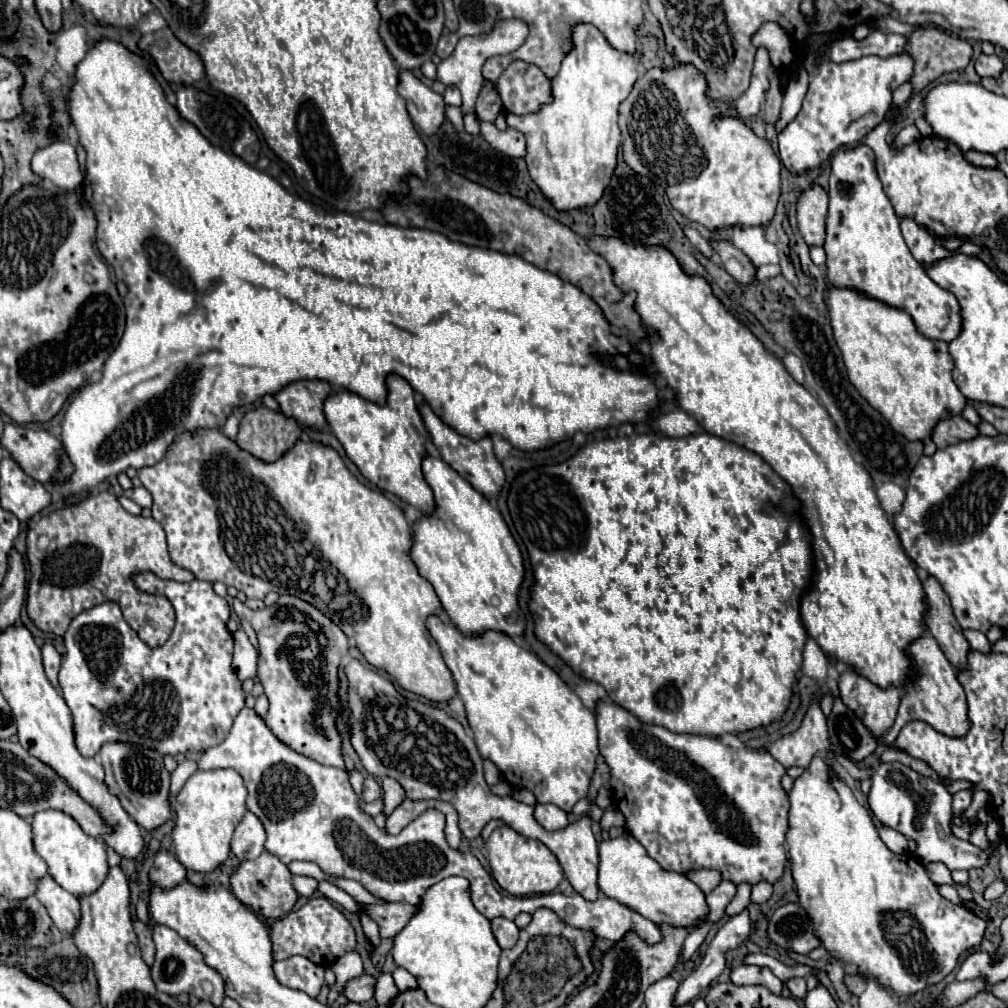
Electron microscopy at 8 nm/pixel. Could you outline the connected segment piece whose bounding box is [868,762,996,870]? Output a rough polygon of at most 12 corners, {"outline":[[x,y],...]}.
{"outline":[[900,762],[880,764],[868,794],[884,826],[918,842],[922,864],[982,868],[954,838],[952,796]]}

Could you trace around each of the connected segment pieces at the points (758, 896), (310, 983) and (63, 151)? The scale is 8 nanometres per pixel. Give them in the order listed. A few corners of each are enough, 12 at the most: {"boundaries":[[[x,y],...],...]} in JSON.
{"boundaries":[[[770,882],[752,886],[752,902],[764,904],[772,896]],[[304,956],[272,964],[282,986],[316,998],[324,984],[324,968]],[[56,140],[32,156],[30,170],[60,190],[80,192],[76,150]]]}

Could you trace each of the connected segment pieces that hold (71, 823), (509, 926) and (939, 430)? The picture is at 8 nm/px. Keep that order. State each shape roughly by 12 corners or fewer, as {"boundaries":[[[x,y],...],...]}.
{"boundaries":[[[60,810],[34,814],[48,874],[76,898],[102,886],[104,844]],[[492,918],[492,932],[500,948],[512,948],[518,926],[508,918]],[[962,416],[936,422],[932,442],[938,450],[978,436]]]}

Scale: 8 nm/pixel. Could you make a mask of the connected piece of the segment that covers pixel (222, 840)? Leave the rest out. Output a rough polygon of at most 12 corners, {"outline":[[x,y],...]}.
{"outline":[[196,770],[172,808],[172,854],[208,874],[246,812],[236,770]]}

